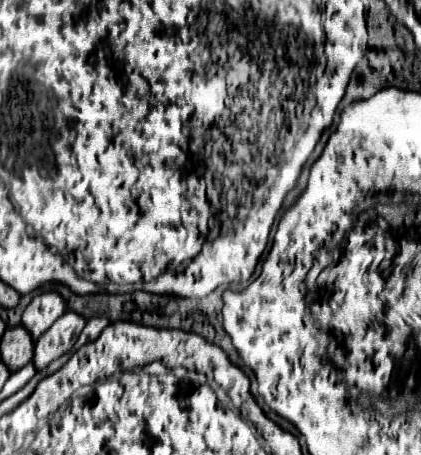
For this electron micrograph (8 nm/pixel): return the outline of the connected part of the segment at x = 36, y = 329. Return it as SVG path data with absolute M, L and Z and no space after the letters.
M47 290L31 300L31 304L23 312L23 326L31 332L33 340L37 340L43 332L51 328L51 324L67 310L67 300L57 290Z

